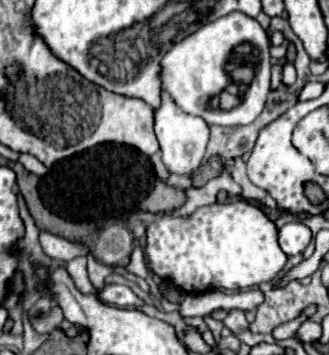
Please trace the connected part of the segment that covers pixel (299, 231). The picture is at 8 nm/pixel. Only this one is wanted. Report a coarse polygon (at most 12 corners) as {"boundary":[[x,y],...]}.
{"boundary":[[300,221],[280,229],[278,243],[286,255],[302,253],[312,231]]}

